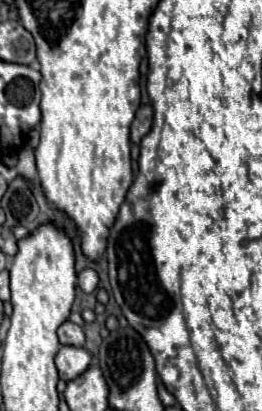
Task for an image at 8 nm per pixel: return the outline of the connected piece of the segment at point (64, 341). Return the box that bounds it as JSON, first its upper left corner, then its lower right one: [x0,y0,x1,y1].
[57,321,85,347]

